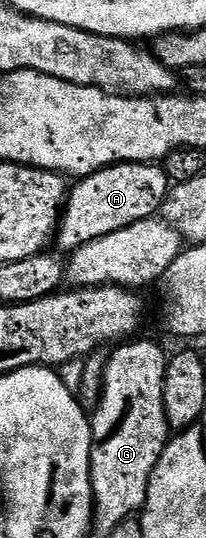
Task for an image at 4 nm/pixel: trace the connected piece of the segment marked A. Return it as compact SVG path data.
M119 162L75 181L56 230L57 249L73 252L100 236L120 232L120 228L155 217L161 211L171 185L170 177L161 165L145 162Z

